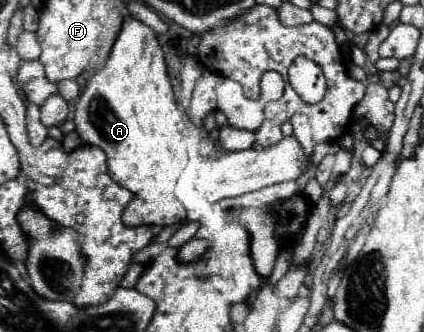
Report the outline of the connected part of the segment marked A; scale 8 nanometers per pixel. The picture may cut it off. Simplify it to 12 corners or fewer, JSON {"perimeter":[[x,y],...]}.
{"perimeter":[[126,20],[76,132],[134,194],[126,226],[174,226],[180,172],[218,158],[178,110],[154,30]]}

